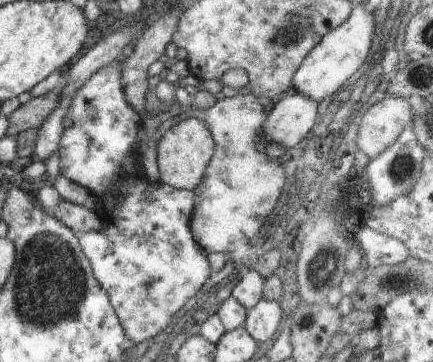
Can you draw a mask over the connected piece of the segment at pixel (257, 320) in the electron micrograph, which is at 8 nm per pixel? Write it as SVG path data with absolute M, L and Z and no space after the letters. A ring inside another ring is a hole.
M260 299L254 308L247 311L243 327L261 344L276 334L283 313L282 304L279 302Z

